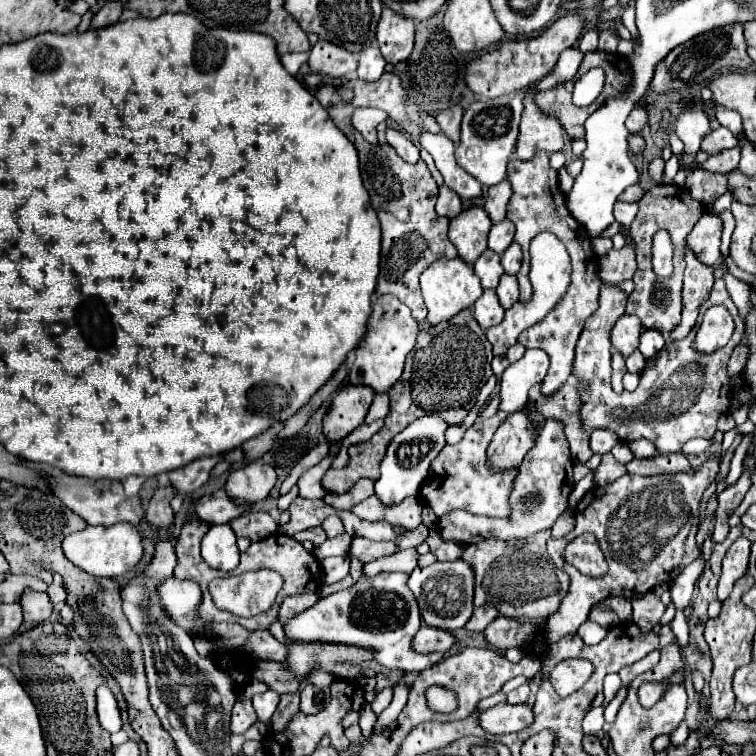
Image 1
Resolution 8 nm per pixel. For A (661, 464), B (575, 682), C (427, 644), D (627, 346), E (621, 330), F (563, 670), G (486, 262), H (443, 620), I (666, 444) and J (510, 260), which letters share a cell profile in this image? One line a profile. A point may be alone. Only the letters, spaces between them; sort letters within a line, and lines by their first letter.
A
B F
C
D E
G
H
I
J

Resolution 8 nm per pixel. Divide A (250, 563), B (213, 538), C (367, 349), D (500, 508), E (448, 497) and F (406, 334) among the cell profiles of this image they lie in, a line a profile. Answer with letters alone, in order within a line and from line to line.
A
B
C F
D E

